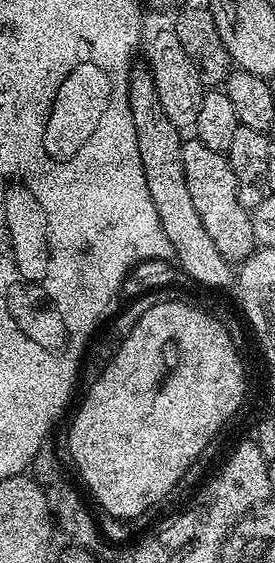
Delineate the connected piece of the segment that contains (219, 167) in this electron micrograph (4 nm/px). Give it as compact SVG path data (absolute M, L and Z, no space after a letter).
M187 140L183 143L183 158L190 199L217 251L228 260L248 258L257 246L255 226L251 222L251 214L241 204L237 180L226 154L213 152L213 148L205 148L205 144L197 140Z

